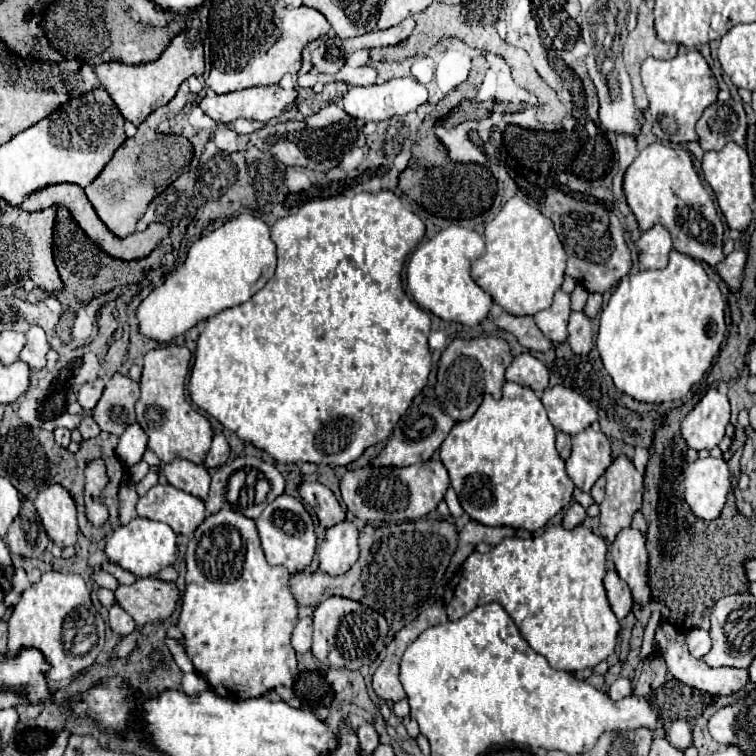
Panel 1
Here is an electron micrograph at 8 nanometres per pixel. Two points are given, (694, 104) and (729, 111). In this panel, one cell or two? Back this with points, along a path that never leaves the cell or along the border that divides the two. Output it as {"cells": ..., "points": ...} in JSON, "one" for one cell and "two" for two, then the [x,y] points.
{"cells":"two","points":[[698,141],[696,133],[697,122],[703,115],[703,112],[717,101]]}

